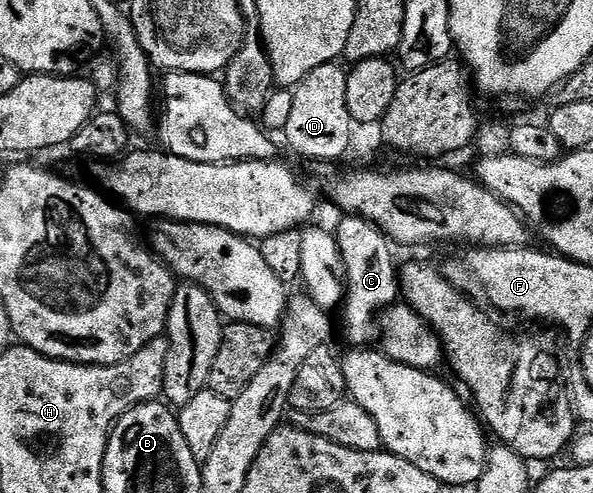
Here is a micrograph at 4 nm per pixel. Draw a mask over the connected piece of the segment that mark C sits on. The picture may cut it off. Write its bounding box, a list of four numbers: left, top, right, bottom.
[333,215,400,347]

